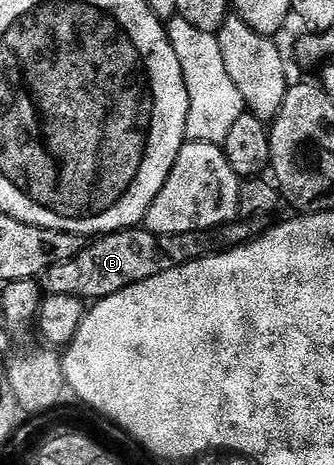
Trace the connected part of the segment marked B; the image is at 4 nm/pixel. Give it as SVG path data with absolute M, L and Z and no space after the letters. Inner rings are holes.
M132 228L126 231L112 232L88 244L73 261L53 266L49 272L52 295L77 295L82 299L93 297L101 300L105 296L127 288L131 284L140 283L158 273L167 272L181 264L203 259L216 250L214 234L205 231L193 233L157 235L151 231Z

